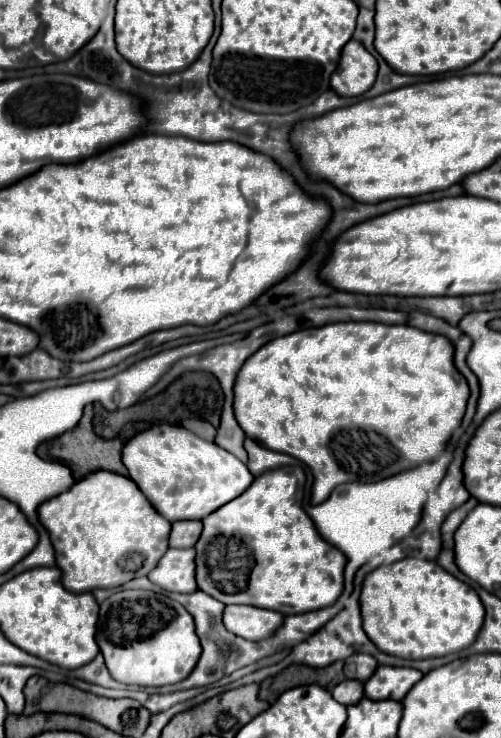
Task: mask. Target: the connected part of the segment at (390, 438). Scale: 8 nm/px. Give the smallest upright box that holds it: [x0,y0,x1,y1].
[234,322,468,504]

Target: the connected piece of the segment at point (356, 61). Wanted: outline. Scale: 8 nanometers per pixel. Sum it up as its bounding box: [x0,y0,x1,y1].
[330,40,376,96]

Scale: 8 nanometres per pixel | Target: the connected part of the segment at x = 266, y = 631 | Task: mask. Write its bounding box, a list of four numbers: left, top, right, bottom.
[222,606,284,642]

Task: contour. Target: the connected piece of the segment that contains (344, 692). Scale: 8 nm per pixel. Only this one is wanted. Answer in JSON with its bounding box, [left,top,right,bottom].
[332,680,364,706]

